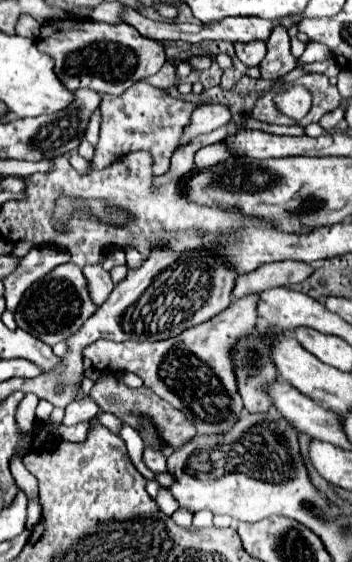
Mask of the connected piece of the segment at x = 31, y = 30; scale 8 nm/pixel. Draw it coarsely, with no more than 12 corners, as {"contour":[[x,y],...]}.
{"contour":[[21,16],[17,34],[37,38],[41,24],[31,16]]}

